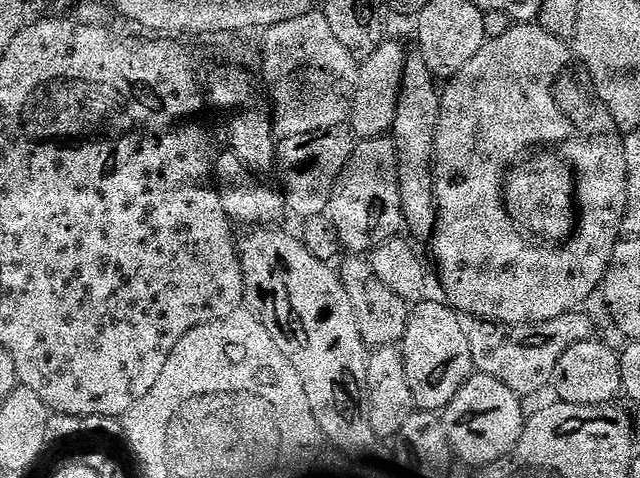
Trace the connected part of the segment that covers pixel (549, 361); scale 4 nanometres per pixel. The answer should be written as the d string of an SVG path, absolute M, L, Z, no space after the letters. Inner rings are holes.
M581 309L538 323L474 322L474 327L468 328L474 368L480 374L503 381L516 395L528 397L554 382L559 357L563 357L571 345L594 338L593 323L594 316Z

